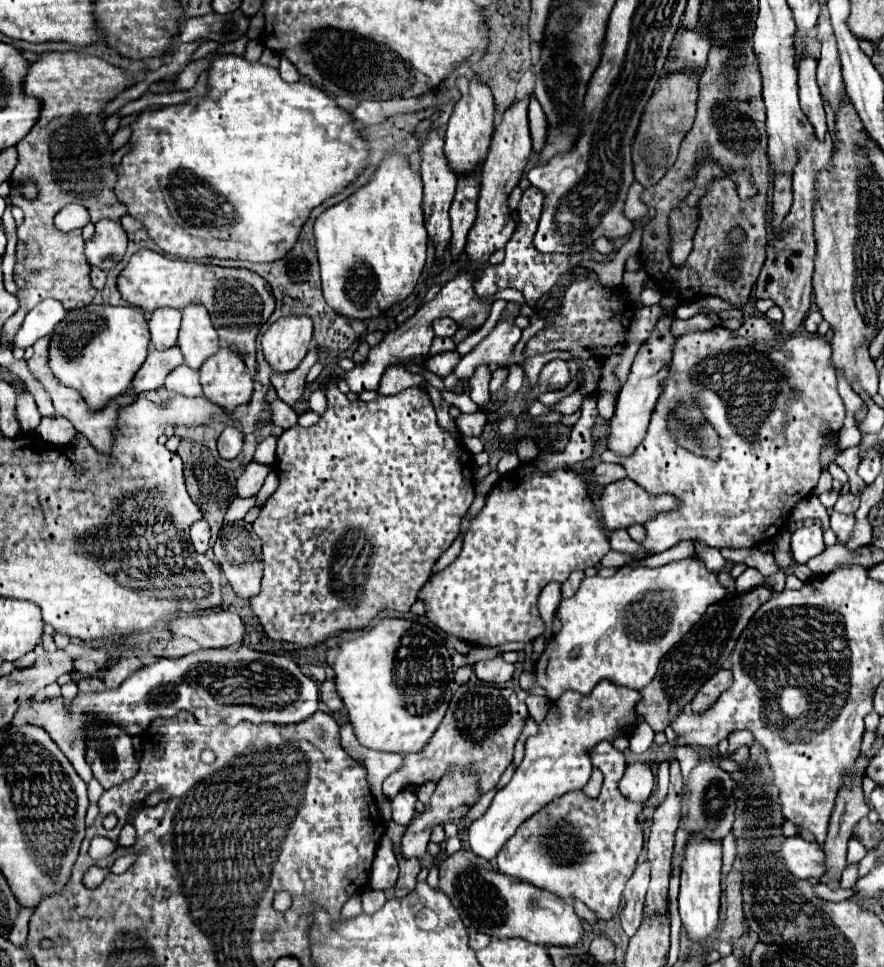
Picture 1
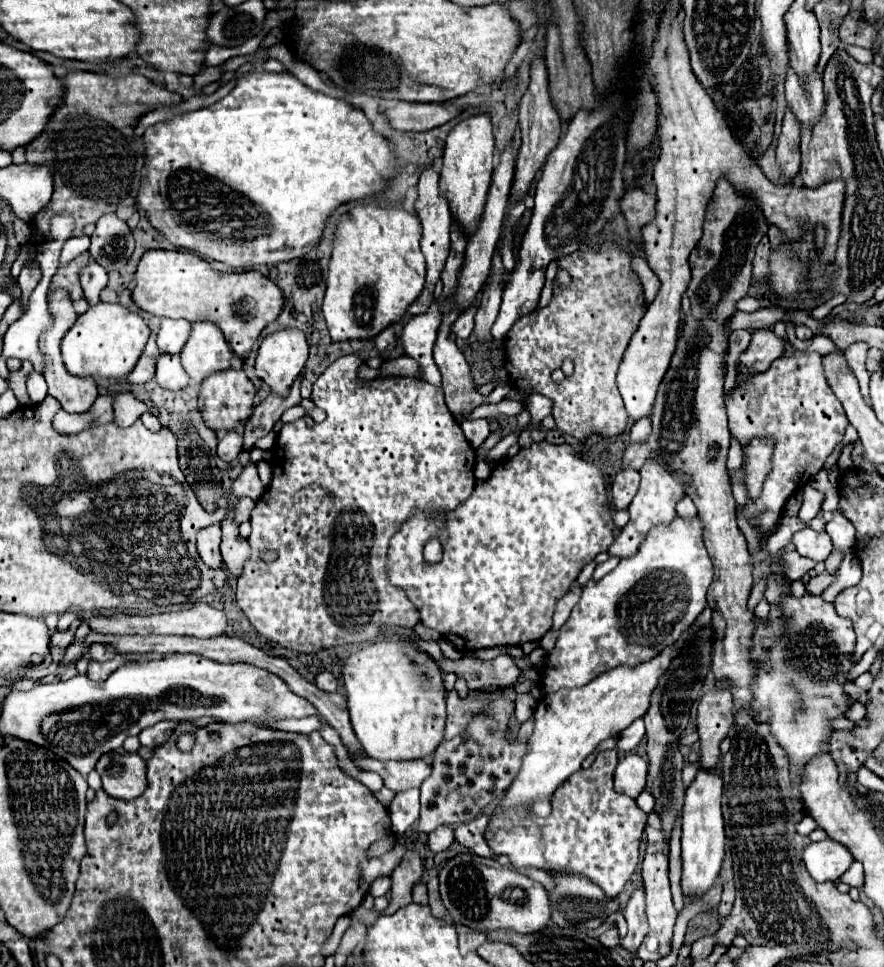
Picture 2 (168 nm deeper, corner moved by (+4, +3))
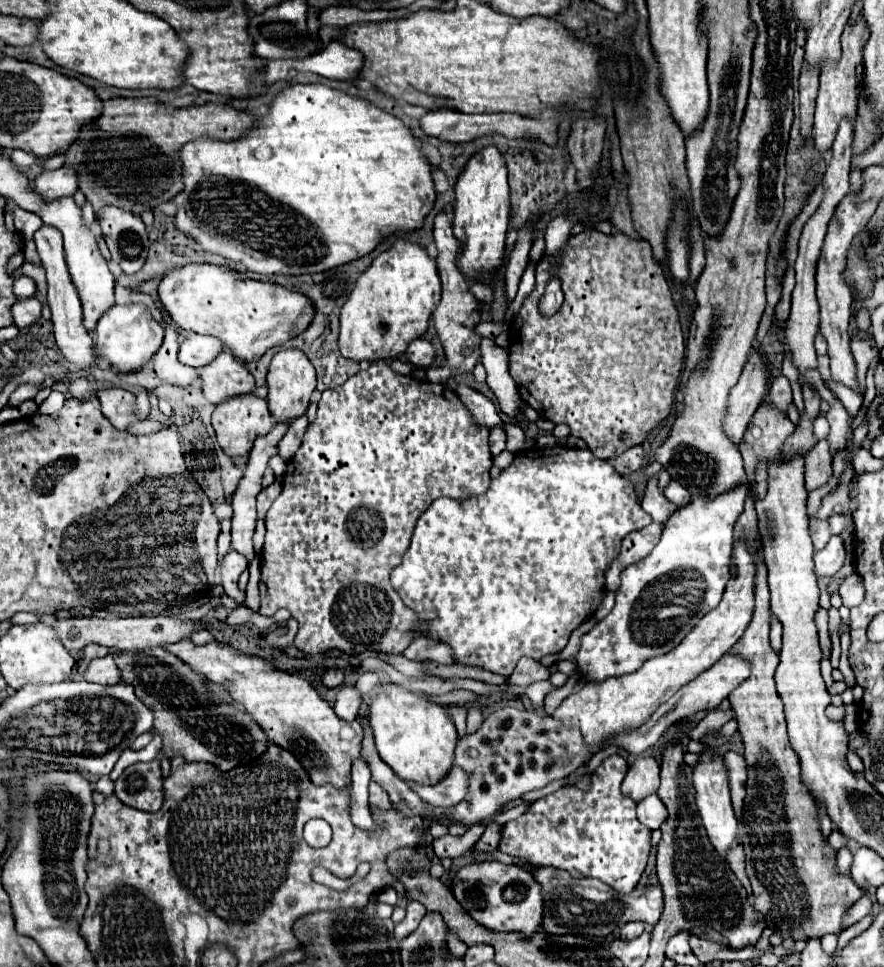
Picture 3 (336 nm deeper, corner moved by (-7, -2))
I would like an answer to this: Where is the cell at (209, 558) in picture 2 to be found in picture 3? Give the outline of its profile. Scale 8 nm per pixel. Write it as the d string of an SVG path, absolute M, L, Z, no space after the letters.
M230 549L230 551L220 559L220 577L222 577L224 593L226 593L228 597L236 599L238 603L242 603L244 597L246 597L246 595L236 587L238 577L240 577L240 573L246 569L246 565L248 565L248 561L246 561L240 553L236 553L234 549Z

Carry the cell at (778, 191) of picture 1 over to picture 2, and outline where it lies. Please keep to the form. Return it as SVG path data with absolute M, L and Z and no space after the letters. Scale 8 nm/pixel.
M787 108L785 118L783 118L783 130L779 136L779 144L777 144L777 162L781 166L781 170L793 180L795 174L799 172L799 122L795 118L795 114L791 112L791 108Z

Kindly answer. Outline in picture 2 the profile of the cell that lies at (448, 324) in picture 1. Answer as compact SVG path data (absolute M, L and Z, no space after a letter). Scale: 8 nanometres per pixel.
M471 306L455 324L453 324L453 334L457 336L457 338L463 338L463 340L467 340L469 336L471 336L471 332L473 332L473 328L475 328L475 312L477 312L477 308L475 306Z

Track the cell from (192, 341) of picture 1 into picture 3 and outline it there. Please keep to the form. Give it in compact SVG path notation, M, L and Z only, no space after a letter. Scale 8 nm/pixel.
M222 349L214 361L200 367L204 395L210 403L222 403L228 397L254 391L254 377L230 349Z

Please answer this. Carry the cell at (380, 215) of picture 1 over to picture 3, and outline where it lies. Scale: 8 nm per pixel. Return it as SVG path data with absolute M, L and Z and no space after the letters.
M396 239L394 245L382 251L366 271L356 279L354 289L348 295L348 301L340 309L340 337L338 347L340 353L354 361L376 361L376 359L396 359L406 351L406 345L428 329L428 319L440 301L440 277L436 269L436 261L426 253L426 249L408 239Z

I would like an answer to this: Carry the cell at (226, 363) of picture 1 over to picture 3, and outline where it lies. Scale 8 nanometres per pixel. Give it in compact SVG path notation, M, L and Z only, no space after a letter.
M246 393L244 397L230 397L228 401L222 401L220 405L216 405L214 413L212 413L212 427L218 439L218 445L230 455L244 455L252 449L252 443L256 439L256 435L264 435L272 429L274 419L268 411L268 403L260 397L256 397L254 393Z

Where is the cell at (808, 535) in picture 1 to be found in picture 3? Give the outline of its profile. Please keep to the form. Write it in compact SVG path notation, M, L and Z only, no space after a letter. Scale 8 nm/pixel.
M832 535L824 549L814 551L814 571L818 577L834 575L844 565L844 545L838 535Z

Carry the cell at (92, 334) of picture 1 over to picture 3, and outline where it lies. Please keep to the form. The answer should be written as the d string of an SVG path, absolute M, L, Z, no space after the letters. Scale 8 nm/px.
M114 305L110 307L98 321L96 327L96 355L106 359L116 371L130 373L138 371L144 363L150 361L150 357L160 349L164 339L164 329L154 321L152 313L144 305Z

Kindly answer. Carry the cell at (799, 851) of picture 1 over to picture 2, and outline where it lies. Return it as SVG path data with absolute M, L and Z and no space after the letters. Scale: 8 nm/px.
M827 838L823 842L813 842L803 850L803 862L817 882L839 880L851 866L853 854L839 842Z

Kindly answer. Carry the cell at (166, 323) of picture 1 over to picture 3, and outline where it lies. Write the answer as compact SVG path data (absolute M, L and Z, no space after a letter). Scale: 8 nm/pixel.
M188 333L180 345L178 359L190 367L202 367L210 363L222 351L222 343L210 335Z

